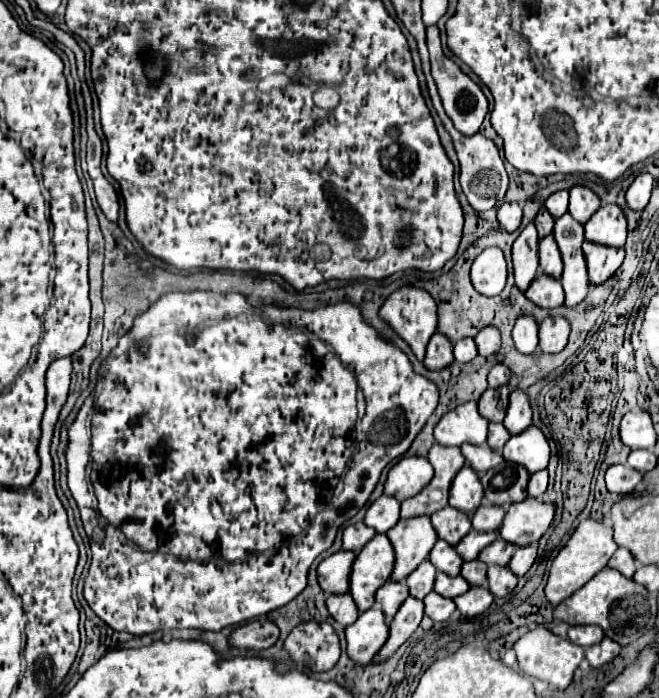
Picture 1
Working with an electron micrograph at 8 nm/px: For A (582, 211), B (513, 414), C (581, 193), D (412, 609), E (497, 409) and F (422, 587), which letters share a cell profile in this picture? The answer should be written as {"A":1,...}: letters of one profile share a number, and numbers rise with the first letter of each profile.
{"A":1,"B":2,"C":1,"D":3,"E":4,"F":5}

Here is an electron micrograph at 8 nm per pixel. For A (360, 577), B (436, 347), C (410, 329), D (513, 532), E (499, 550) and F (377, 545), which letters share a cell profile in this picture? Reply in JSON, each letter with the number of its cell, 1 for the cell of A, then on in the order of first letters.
{"A":1,"B":2,"C":3,"D":4,"E":5,"F":1}

